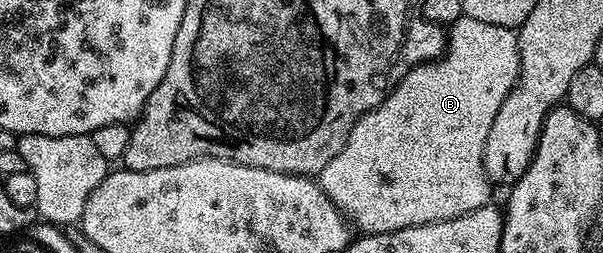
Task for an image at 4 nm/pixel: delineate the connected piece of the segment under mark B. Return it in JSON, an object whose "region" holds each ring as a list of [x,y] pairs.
{"region":[[[461,17],[452,22],[447,34],[447,48],[443,55],[430,62],[422,62],[415,66],[393,88],[391,95],[387,97],[377,108],[373,108],[367,114],[362,114],[353,124],[353,132],[349,132],[349,140],[345,140],[345,148],[325,164],[323,173],[318,175],[317,181],[322,186],[325,196],[333,200],[333,204],[343,213],[344,218],[352,227],[360,226],[364,235],[388,234],[401,228],[413,228],[421,224],[433,224],[441,220],[453,220],[457,216],[465,216],[477,208],[488,205],[492,201],[491,190],[493,184],[487,178],[483,157],[485,156],[485,140],[489,140],[489,128],[493,128],[493,119],[497,117],[497,111],[505,96],[515,87],[519,79],[519,35],[509,27],[498,27],[497,24],[487,24],[482,20],[469,17]]]}

